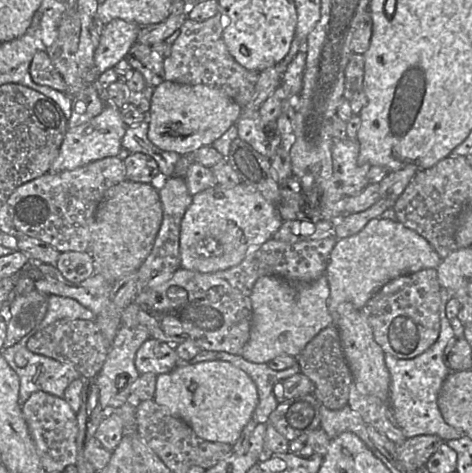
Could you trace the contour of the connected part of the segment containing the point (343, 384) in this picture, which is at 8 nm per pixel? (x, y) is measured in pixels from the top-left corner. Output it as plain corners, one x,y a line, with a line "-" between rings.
330,325
320,331
297,356
297,363
300,372
313,382
314,395
321,405
330,410
340,410
347,406
353,377
335,325

